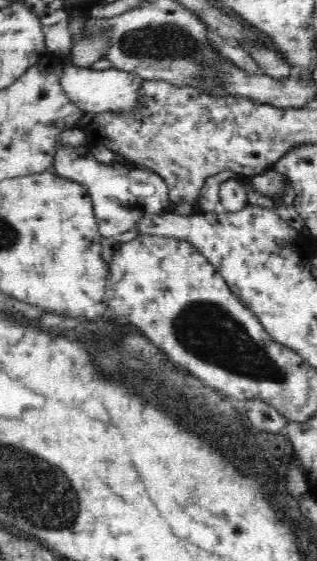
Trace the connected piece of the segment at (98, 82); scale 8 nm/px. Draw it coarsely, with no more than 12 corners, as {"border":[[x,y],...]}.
{"border":[[68,64],[63,92],[82,111],[130,111],[139,75]]}

